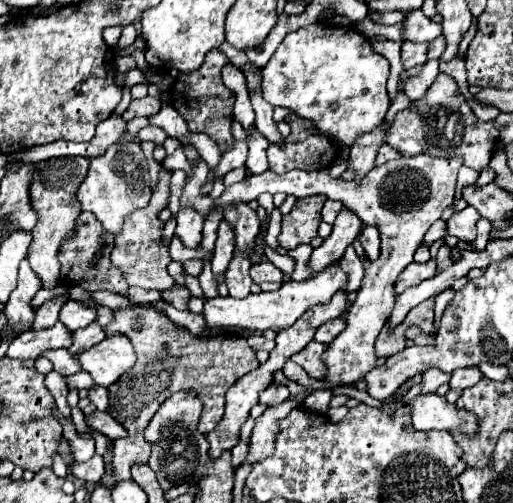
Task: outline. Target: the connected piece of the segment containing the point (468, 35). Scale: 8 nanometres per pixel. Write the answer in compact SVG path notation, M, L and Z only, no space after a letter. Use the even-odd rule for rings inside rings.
M472 17L472 24L471 27L468 29L468 31L464 34L459 47L458 47L458 56L460 57L464 57L468 46L470 44L470 42L472 41L472 39L474 38L476 31L477 31L477 25L476 25L476 17Z

